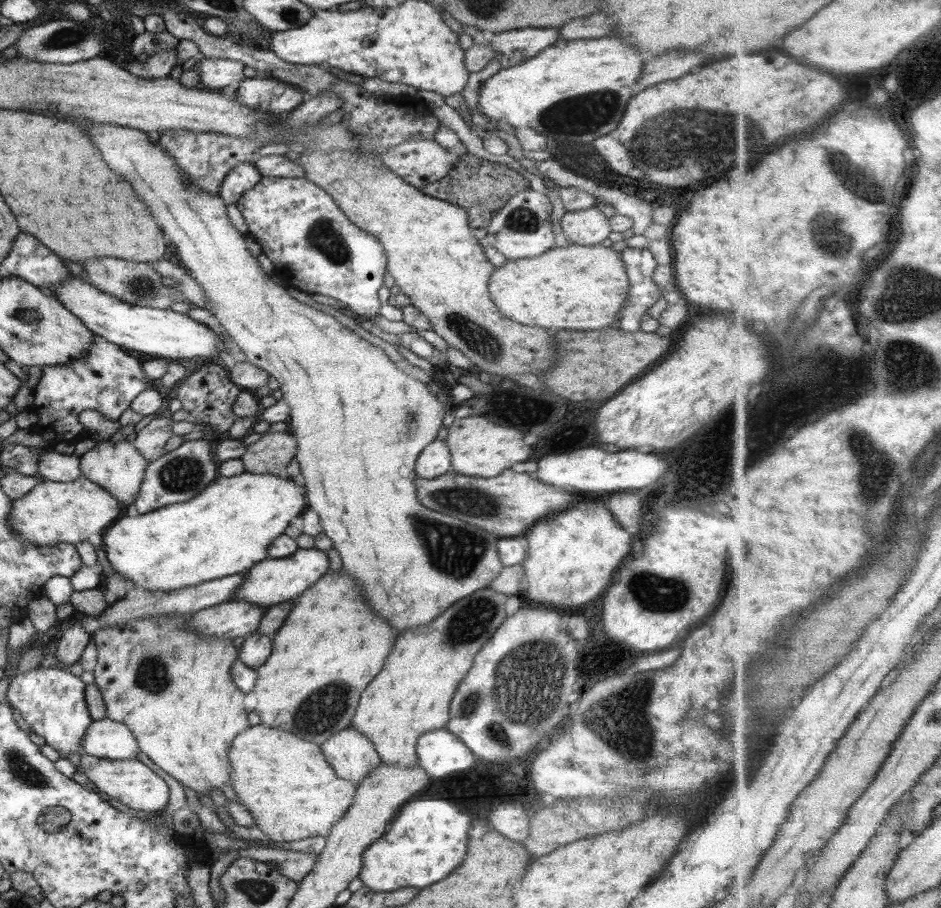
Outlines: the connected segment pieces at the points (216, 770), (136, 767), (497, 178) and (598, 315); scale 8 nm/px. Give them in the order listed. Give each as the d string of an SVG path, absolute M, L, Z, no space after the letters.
M170 613L102 627L91 635L91 642L98 649L94 684L102 693L106 718L125 724L137 738L138 749L184 787L210 797L208 790L220 790L228 783L232 772L226 752L234 737L251 727L244 708L245 692L234 684L230 674L232 664L239 659L232 639L194 633L188 629L186 615Z
M83 753L80 758L80 769L88 780L104 792L108 797L119 800L132 810L142 812L160 812L168 804L170 788L166 781L156 772L150 769L142 761L136 758L128 760L108 760L108 758L96 758Z
M463 154L462 158L457 161L457 166L445 178L436 182L426 184L421 188L421 191L428 196L439 198L440 200L451 202L453 205L460 206L467 212L468 224L475 230L477 228L486 228L493 216L496 216L506 203L516 194L529 188L529 181L524 176L518 174L511 168L489 162L486 158L478 158L474 154Z
M576 244L564 247L556 246L534 258L507 260L504 262L504 266L498 266L496 270L493 270L488 282L490 298L506 319L520 322L520 324L526 324L526 326L542 326L542 328L558 328L558 330L568 330L568 328L570 330L602 330L606 326L612 326L612 322L616 322L620 318L620 312L624 308L624 302L628 304L628 286L628 275L624 270L624 261L620 257L620 252L612 249L612 247L606 247L600 244L594 246L580 246Z

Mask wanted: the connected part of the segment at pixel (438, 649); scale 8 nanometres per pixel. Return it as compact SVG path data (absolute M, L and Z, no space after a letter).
M491 589L476 590L470 596L454 602L442 616L434 619L428 626L422 626L418 630L408 630L406 634L400 634L382 672L374 678L374 682L368 684L368 688L362 692L362 698L358 702L356 714L352 717L351 726L370 738L378 752L382 762L394 764L394 766L416 766L419 764L416 756L416 742L421 734L430 730L445 728L450 720L450 702L460 681L472 668L476 654L488 642L488 639L498 630L498 626L523 606L525 600L519 595L502 594Z

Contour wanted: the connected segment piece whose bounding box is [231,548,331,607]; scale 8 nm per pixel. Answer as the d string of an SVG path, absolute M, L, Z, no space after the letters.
M299 548L286 558L268 557L246 570L245 582L238 591L234 592L231 600L240 599L265 607L296 600L299 595L321 580L331 570L327 553L322 550Z

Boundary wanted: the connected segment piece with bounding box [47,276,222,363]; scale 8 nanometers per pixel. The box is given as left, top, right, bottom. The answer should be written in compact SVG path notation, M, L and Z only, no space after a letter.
M70 276L56 290L47 293L56 297L69 312L80 318L94 335L104 337L122 349L136 350L154 358L193 360L199 363L213 363L220 356L222 341L218 333L187 314L179 314L171 309L132 306L120 298L114 298L112 294L98 290L87 279L78 276Z

